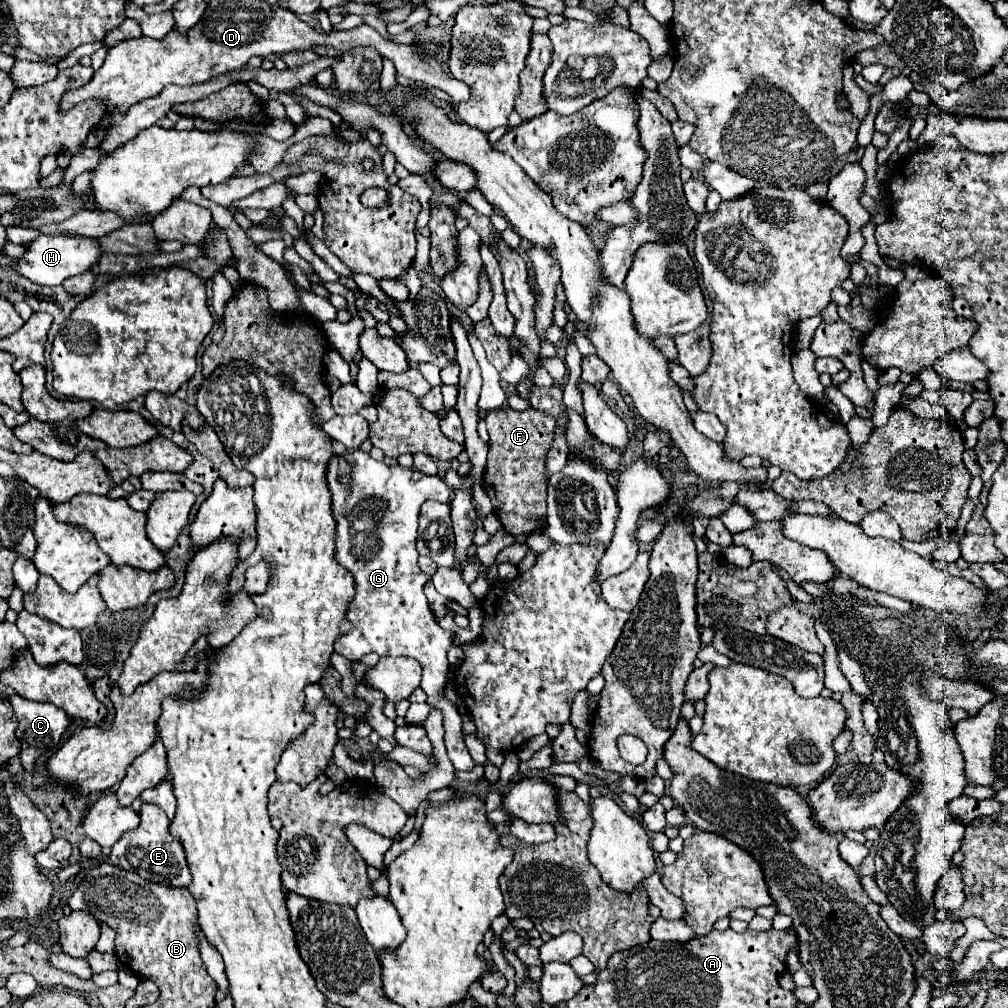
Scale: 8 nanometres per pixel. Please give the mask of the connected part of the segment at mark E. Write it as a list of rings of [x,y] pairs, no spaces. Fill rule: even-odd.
[[[143,803],[139,815],[141,815],[139,827],[127,831],[113,845],[113,851],[109,855],[111,863],[121,869],[135,871],[139,877],[155,881],[155,883],[163,883],[169,887],[187,887],[191,881],[191,873],[185,861],[185,849],[181,841],[169,833],[169,819],[153,803]]]

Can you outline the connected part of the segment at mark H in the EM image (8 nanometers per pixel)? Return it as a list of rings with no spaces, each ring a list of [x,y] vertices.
[[[69,233],[41,235],[41,237],[37,237],[37,241],[27,245],[27,253],[19,259],[19,267],[15,271],[19,275],[31,279],[37,285],[55,287],[55,285],[61,285],[67,277],[75,277],[75,275],[91,271],[99,263],[101,255],[103,255],[103,249],[101,249],[99,241],[93,237],[69,235]]]

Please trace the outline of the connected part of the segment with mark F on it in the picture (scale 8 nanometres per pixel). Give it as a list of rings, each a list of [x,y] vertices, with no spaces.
[[[499,407],[489,411],[487,417],[489,431],[489,459],[483,477],[483,489],[489,495],[495,515],[503,523],[503,529],[511,535],[529,535],[533,531],[541,531],[545,527],[545,499],[547,499],[547,483],[545,483],[545,455],[555,437],[555,419],[543,411],[529,408],[524,411]]]

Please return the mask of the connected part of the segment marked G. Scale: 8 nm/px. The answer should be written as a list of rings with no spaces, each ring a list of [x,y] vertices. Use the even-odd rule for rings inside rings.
[[[349,449],[345,455],[333,455],[325,477],[333,497],[333,519],[337,523],[335,557],[339,565],[353,575],[357,589],[357,595],[345,613],[353,627],[347,635],[335,641],[334,652],[351,661],[359,661],[367,653],[417,659],[423,667],[421,689],[429,695],[427,703],[443,711],[447,755],[455,769],[471,771],[475,761],[461,737],[461,715],[443,697],[445,673],[449,669],[447,651],[455,645],[455,633],[441,629],[429,607],[423,593],[429,577],[419,569],[419,553],[415,547],[419,507],[427,499],[443,503],[451,501],[451,487],[437,475],[429,477],[417,469],[405,469],[401,465],[389,467],[383,461],[375,461],[361,449]],[[365,499],[371,501],[371,511],[363,509]]]

